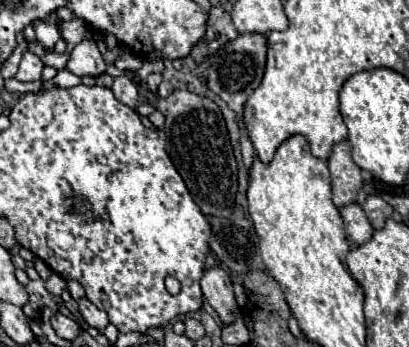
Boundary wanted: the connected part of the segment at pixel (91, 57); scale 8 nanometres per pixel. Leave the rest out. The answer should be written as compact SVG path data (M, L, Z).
M83 39L77 43L71 51L71 57L67 61L67 69L79 77L85 75L99 75L107 69L103 55L99 51L99 45L95 39Z

